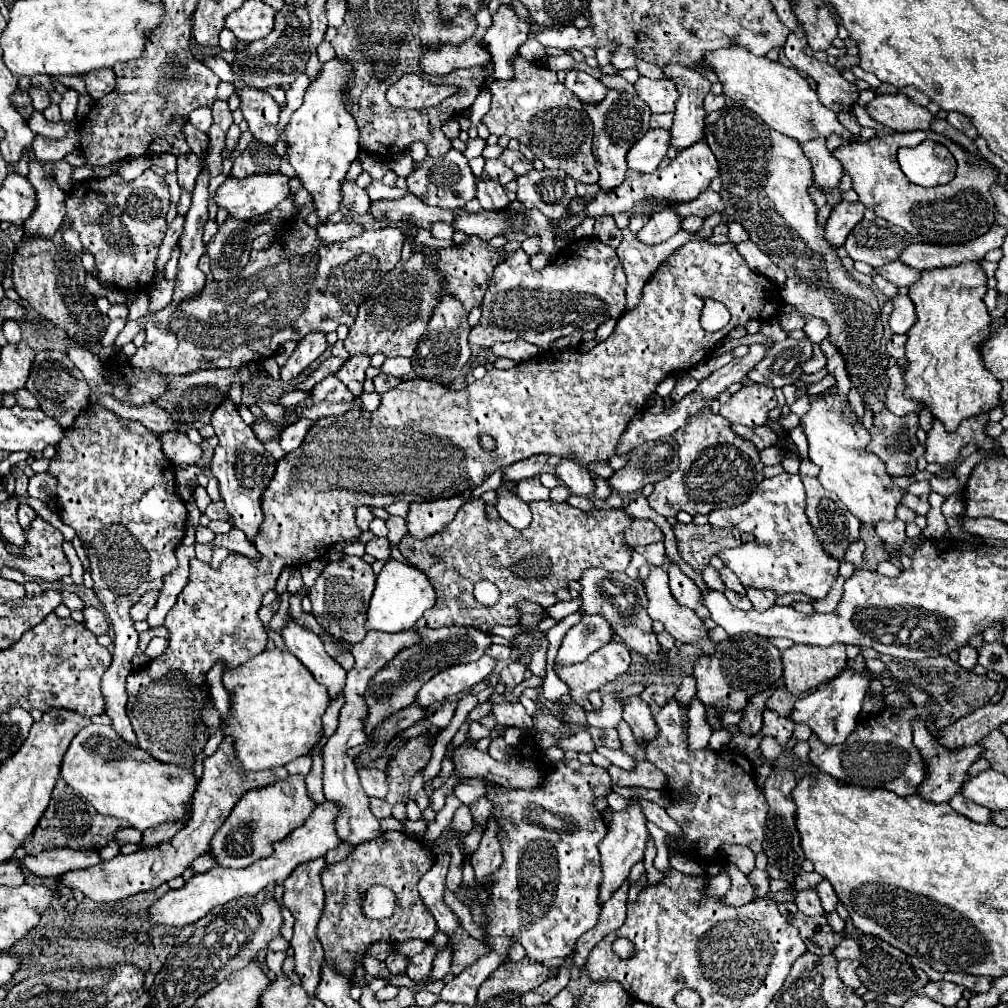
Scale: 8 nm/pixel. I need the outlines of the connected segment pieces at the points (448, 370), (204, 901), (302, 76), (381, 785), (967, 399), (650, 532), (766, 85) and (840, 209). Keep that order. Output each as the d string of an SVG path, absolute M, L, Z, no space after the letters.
M442 288L440 296L438 296L438 306L436 306L432 318L428 320L426 332L412 356L412 368L418 374L418 378L440 382L444 386L450 384L452 380L456 380L462 366L470 358L468 334L470 334L470 324L468 324L466 308L460 304L460 300L456 300L448 290Z
M324 800L322 804L318 804L318 808L312 812L312 816L308 816L308 820L300 828L296 828L296 832L286 836L282 842L274 844L274 854L272 856L260 858L254 864L250 864L248 868L238 868L238 870L234 870L234 868L214 868L214 870L204 872L204 874L196 874L194 878L186 880L184 888L170 890L166 896L162 896L156 904L150 906L150 922L182 928L182 926L188 926L188 924L200 920L212 908L216 908L220 904L226 904L228 900L240 898L244 894L258 894L268 884L284 882L298 864L316 860L316 858L324 856L328 850L332 850L340 844L340 840L336 836L336 830L334 830L336 812L338 812L336 806L328 800Z
M300 73L298 78L291 84L290 89L286 91L287 107L280 114L280 132L286 126L286 122L290 120L292 113L296 111L303 102L303 97L310 84L310 79L305 73Z
M360 766L358 768L358 776L362 782L362 788L368 796L380 796L384 798L388 792L388 784L386 784L386 776L382 770L376 768L368 768L368 766Z
M958 264L956 268L934 268L932 272L920 272L920 280L914 282L912 286L908 286L908 296L910 300L914 302L916 306L916 324L908 330L908 342L906 342L906 358L908 358L908 366L906 366L906 396L918 400L924 404L924 408L930 408L932 416L938 418L946 430L956 430L956 426L964 420L964 418L970 418L978 412L984 412L984 410L992 410L998 400L1000 400L1000 382L996 380L996 376L992 376L992 372L988 372L982 364L980 364L980 340L988 340L988 324L990 324L990 314L988 314L988 308L984 304L984 294L988 290L986 286L988 278L986 278L986 272L982 270L982 264Z
M634 520L626 532L624 532L624 538L630 546L648 546L652 542L660 542L662 540L662 532L660 528L650 522L650 520Z
M728 46L720 48L716 52L704 54L706 64L716 72L718 80L724 86L724 94L730 96L736 102L744 102L752 112L756 112L770 128L776 132L782 132L800 144L818 136L830 136L832 132L842 134L846 140L858 140L854 138L844 126L838 122L836 112L828 110L816 96L814 90L810 90L808 80L796 70L788 68L780 62L772 62L766 56L754 56L744 46Z
M840 200L828 218L826 224L826 238L834 246L842 246L848 238L848 232L864 218L864 204L862 202L848 202Z

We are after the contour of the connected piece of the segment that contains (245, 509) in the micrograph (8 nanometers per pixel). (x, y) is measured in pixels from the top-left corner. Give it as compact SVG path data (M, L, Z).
M230 396L212 414L212 426L220 442L214 448L210 470L218 478L220 494L230 518L234 520L234 526L240 528L246 534L246 538L252 542L256 540L256 532L264 520L262 496L264 496L264 490L268 488L268 482L272 480L272 474L276 472L276 458L268 450L264 450L264 446L258 442L250 426L244 424Z

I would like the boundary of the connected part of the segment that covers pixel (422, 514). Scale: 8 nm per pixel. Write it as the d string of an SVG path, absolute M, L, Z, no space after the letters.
M464 492L464 494L452 496L448 500L410 504L410 512L406 516L408 532L418 540L440 532L446 524L450 524L450 520L456 516L456 512L462 508L462 504L468 498L470 498L470 492Z

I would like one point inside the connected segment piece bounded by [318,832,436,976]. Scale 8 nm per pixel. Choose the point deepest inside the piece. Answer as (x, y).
(395, 860)

